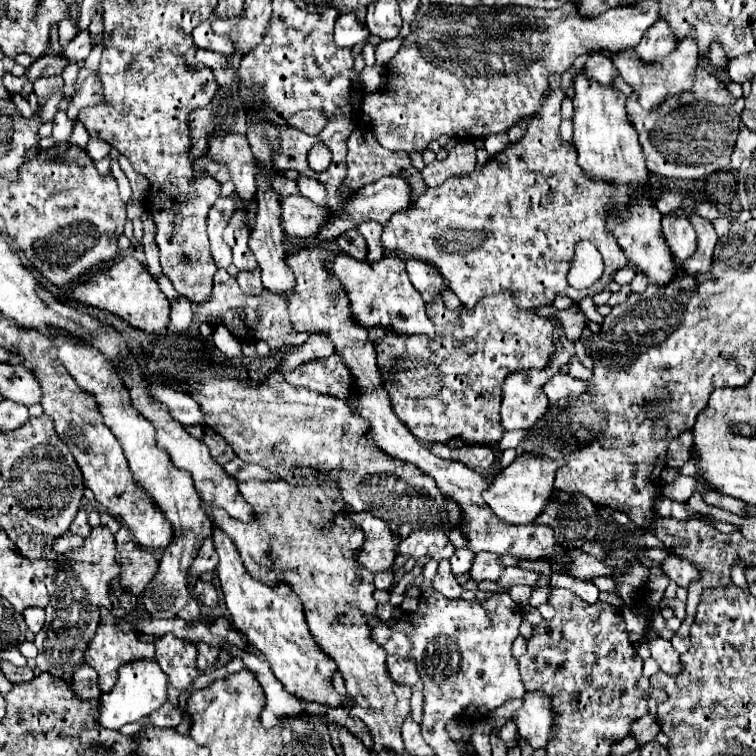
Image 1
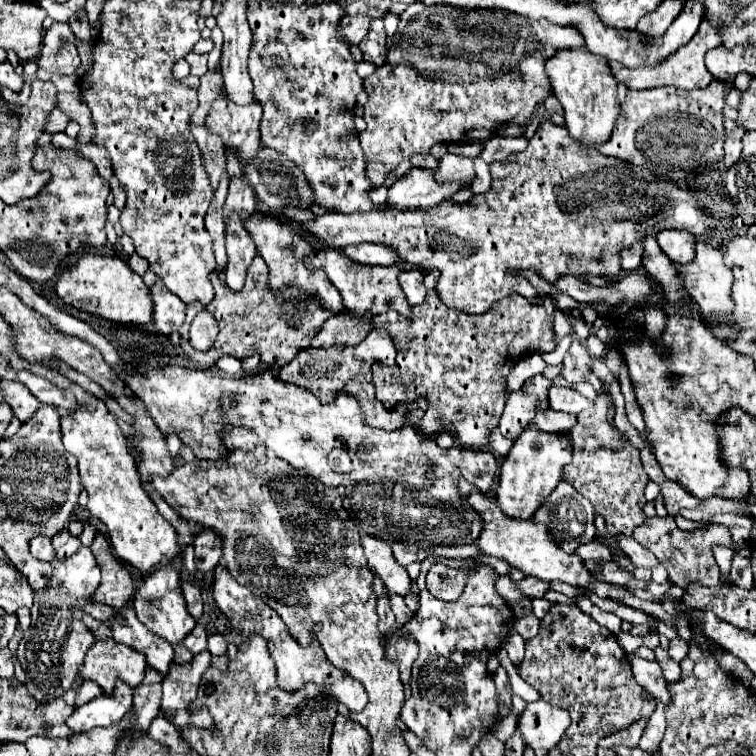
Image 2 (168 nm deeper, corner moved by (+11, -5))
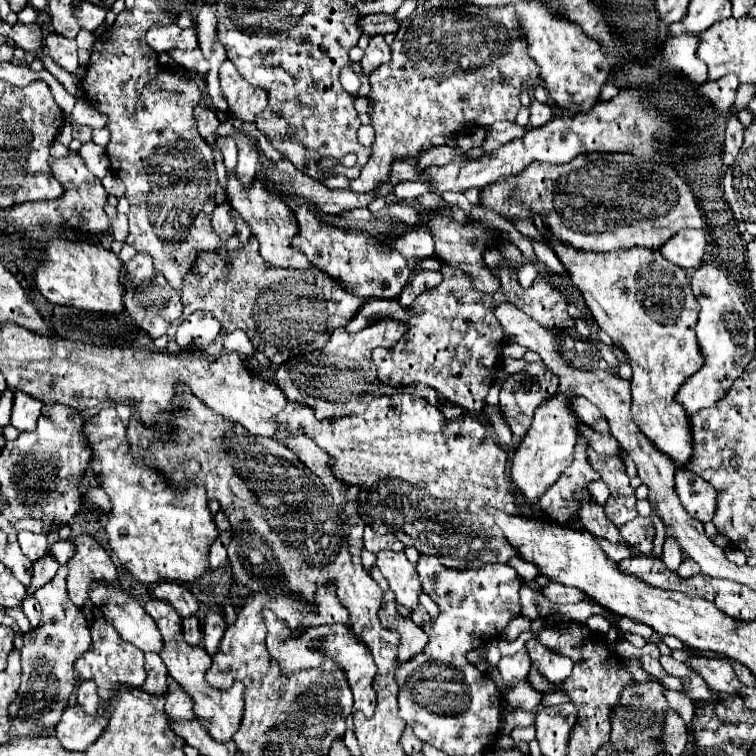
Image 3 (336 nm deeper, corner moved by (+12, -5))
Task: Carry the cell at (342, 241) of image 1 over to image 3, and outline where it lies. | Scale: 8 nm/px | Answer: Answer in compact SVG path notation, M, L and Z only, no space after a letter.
M422 227L388 241L388 245L392 245L392 249L398 249L400 255L406 259L424 259L434 255L434 239Z

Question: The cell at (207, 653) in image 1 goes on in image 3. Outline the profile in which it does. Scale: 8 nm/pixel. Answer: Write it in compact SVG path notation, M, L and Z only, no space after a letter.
M198 617L182 619L182 633L184 633L184 639L190 645L200 645L200 641L202 641L202 627L200 627Z

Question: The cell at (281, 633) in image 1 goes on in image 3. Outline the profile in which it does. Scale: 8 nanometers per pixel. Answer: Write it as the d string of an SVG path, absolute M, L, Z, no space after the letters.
M264 611L264 619L266 619L267 628L266 647L269 653L272 653L282 663L282 669L286 673L300 671L300 669L312 669L312 667L318 667L326 655L334 657L342 665L348 677L350 689L354 693L354 709L362 711L366 717L374 715L376 691L372 687L372 681L376 675L376 665L372 661L368 647L362 641L358 641L358 637L346 625L322 625L322 627L308 627L308 629L292 631L288 629L288 625L284 625L284 621L276 619L272 611Z

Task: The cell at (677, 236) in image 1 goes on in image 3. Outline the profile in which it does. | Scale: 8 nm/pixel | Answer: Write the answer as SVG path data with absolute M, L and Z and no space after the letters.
M682 229L672 241L668 241L668 245L664 245L664 249L660 249L660 253L682 269L696 269L702 263L704 247L706 235L702 231Z

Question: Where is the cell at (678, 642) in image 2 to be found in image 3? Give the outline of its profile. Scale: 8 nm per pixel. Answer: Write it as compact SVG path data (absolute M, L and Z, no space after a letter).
M691 656L684 662L690 665L696 673L700 673L706 679L706 683L716 691L736 695L742 687L742 683L736 679L736 675L732 671L732 665L724 659Z

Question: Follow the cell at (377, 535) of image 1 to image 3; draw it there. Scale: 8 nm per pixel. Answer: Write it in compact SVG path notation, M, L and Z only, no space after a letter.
M380 551L376 565L386 577L390 589L396 593L396 603L406 607L408 611L414 611L418 607L418 595L422 593L422 587L418 581L418 573L414 565L406 559L406 555Z

